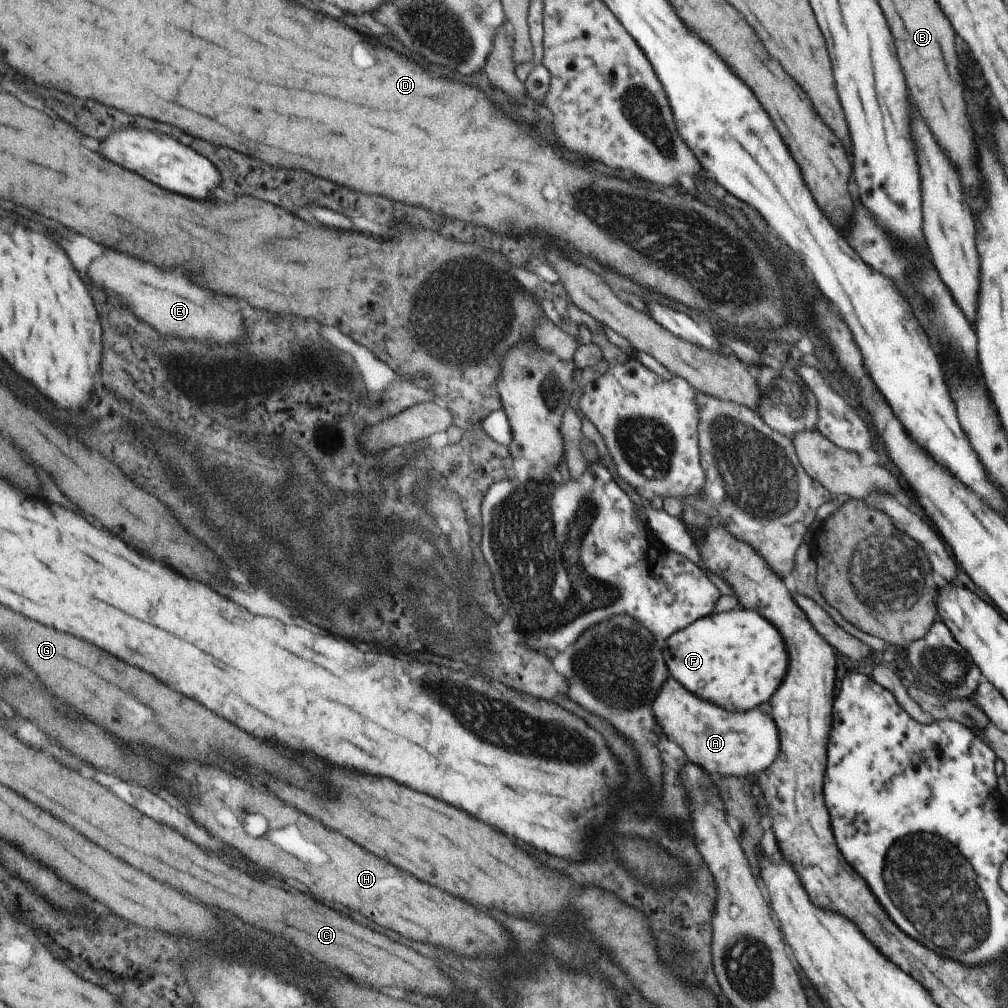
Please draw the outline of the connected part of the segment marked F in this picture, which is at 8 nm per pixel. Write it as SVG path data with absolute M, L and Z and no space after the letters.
M737 605L735 609L727 612L711 612L707 617L693 621L691 625L673 633L662 642L670 676L697 698L705 698L726 711L745 712L759 706L761 702L767 702L785 674L787 654L783 648L782 636L761 616L757 611Z

